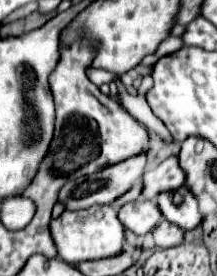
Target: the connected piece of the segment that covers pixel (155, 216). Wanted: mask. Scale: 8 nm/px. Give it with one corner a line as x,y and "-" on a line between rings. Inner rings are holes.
131,201
119,209
121,223
135,235
149,235
163,221
163,215
153,201

